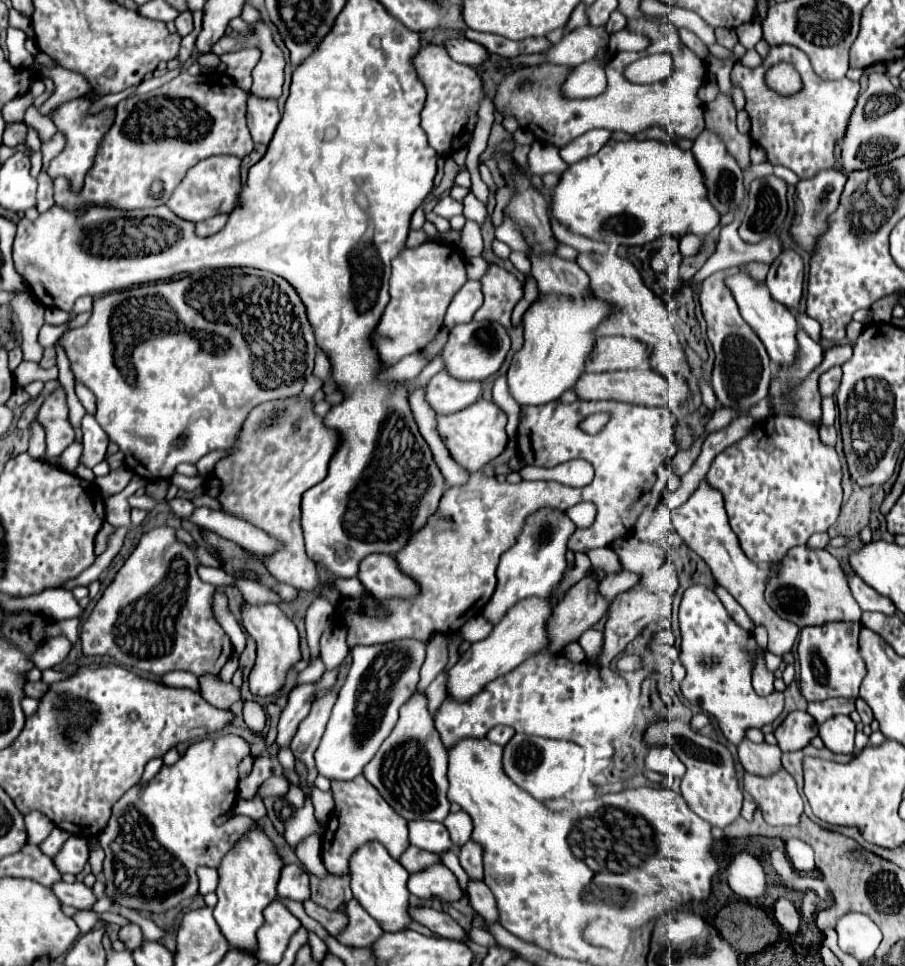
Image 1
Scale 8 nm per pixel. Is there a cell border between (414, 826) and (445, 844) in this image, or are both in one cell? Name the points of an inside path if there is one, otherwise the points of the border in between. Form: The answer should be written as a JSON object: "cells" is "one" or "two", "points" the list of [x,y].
{"cells":"one","points":[[430,833]]}

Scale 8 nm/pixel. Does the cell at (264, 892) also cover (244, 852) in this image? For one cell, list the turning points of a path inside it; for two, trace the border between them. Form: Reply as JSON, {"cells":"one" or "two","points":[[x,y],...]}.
{"cells":"one","points":[[269,875]]}

